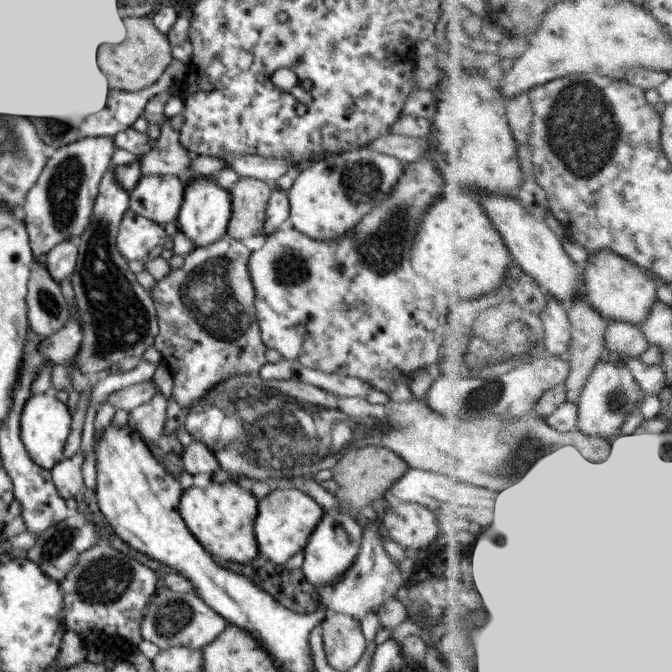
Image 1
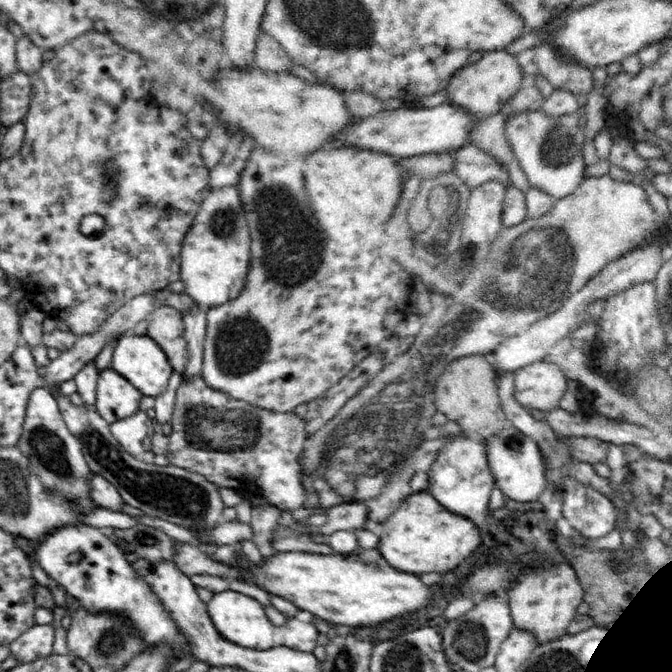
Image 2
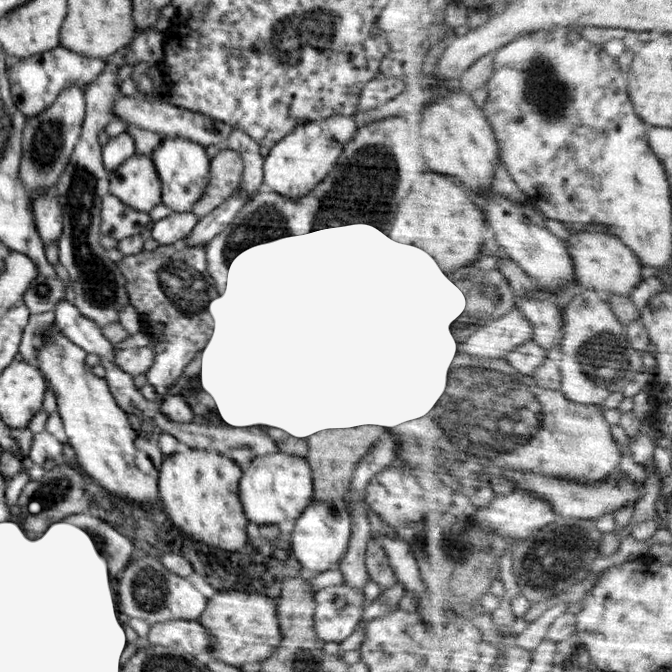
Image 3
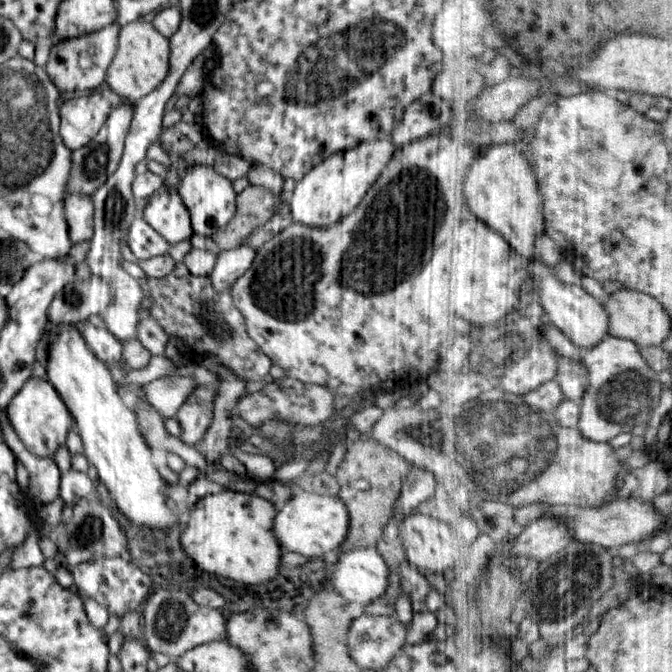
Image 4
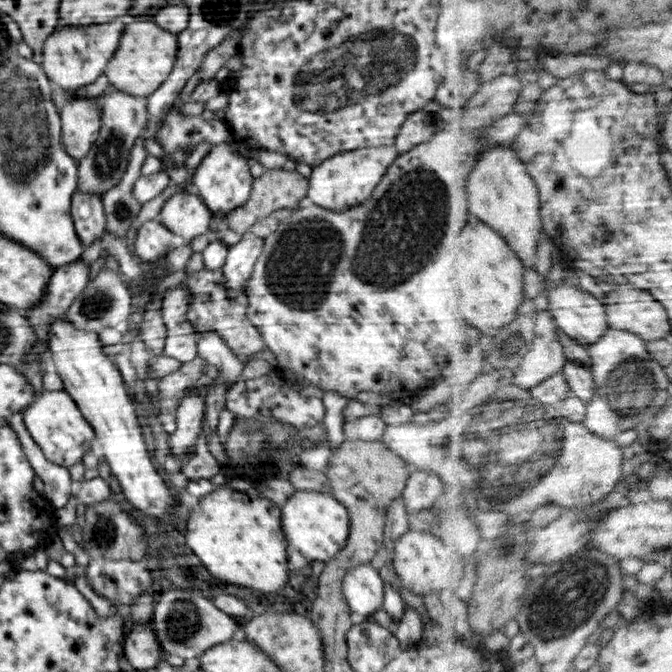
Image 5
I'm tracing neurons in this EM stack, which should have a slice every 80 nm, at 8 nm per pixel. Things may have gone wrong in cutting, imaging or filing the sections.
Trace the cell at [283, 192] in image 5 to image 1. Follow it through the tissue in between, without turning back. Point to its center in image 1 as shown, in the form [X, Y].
[250, 197]

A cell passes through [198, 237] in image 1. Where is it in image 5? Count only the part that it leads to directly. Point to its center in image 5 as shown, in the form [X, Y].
[224, 179]

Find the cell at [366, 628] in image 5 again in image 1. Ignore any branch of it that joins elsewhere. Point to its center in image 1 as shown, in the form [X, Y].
[343, 640]

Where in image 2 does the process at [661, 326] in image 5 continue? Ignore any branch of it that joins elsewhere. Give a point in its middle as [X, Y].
[491, 82]

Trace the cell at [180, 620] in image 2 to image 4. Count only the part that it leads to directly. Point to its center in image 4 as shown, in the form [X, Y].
[30, 297]

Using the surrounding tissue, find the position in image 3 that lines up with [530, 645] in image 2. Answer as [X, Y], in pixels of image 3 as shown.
[185, 646]

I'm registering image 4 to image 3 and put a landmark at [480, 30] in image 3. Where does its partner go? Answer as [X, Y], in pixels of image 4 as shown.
[529, 77]

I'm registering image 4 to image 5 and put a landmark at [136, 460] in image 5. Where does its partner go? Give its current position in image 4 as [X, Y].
[131, 458]

